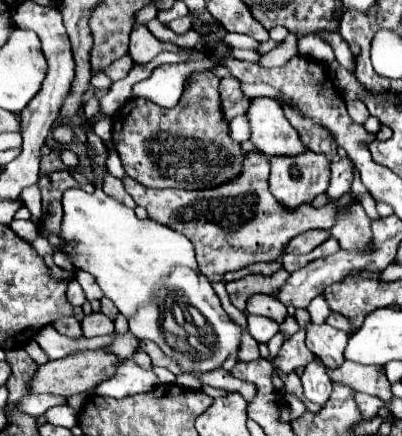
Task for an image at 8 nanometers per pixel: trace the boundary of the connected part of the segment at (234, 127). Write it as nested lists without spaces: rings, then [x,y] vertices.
[[[236,116],[230,122],[230,138],[234,142],[244,142],[244,140],[250,138],[250,126],[246,124],[246,118],[244,116]]]

